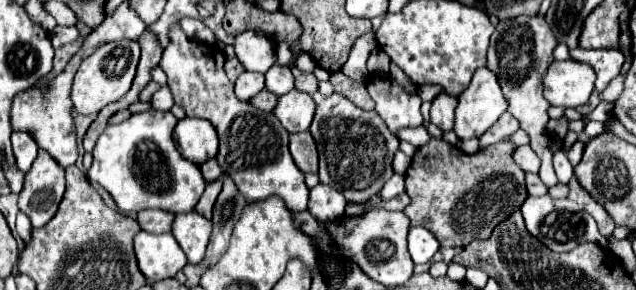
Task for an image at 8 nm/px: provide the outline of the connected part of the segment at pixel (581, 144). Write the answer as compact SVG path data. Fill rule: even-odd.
M577 140L569 150L567 150L567 158L571 162L571 166L577 166L581 161L581 154L583 154L583 148L585 148L585 140Z

